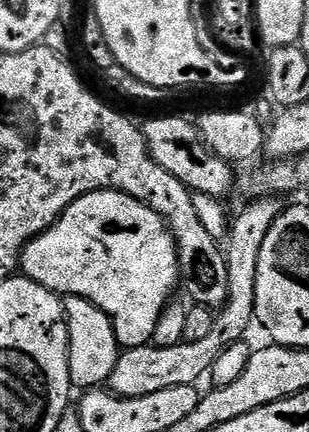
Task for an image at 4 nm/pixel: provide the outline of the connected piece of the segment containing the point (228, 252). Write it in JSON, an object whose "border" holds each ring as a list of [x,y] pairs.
{"border":[[[257,197],[252,201],[254,203],[247,204],[246,207],[238,213],[237,220],[236,217],[232,220],[227,236],[227,242],[223,247],[225,264],[227,265],[227,293],[229,296],[227,297],[225,306],[220,308],[219,314],[216,316],[216,318],[214,318],[213,324],[211,325],[211,333],[207,333],[207,337],[203,337],[203,341],[195,341],[194,343],[187,343],[182,341],[178,343],[176,347],[155,347],[152,345],[146,345],[144,347],[131,347],[122,350],[117,356],[117,364],[115,365],[115,369],[111,373],[111,377],[109,378],[107,384],[108,390],[112,392],[112,394],[119,396],[120,399],[134,399],[135,397],[147,397],[147,393],[163,393],[163,389],[175,389],[179,385],[187,385],[188,387],[192,387],[194,385],[200,384],[200,379],[202,378],[204,380],[206,376],[208,376],[209,370],[211,370],[215,365],[215,361],[219,357],[219,353],[223,353],[223,349],[227,349],[231,345],[242,342],[242,340],[246,338],[244,335],[248,333],[249,326],[254,326],[255,323],[253,310],[255,309],[255,273],[257,272],[257,266],[259,265],[259,249],[263,249],[263,241],[267,241],[267,233],[271,229],[271,225],[276,221],[278,215],[280,215],[283,210],[282,204],[277,204],[280,202],[278,202],[278,200],[273,197]]]}

